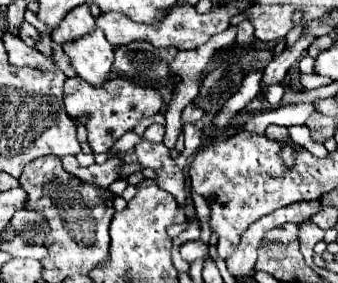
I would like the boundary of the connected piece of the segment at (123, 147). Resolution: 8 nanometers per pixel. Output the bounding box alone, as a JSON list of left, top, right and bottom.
[113,131,139,152]

